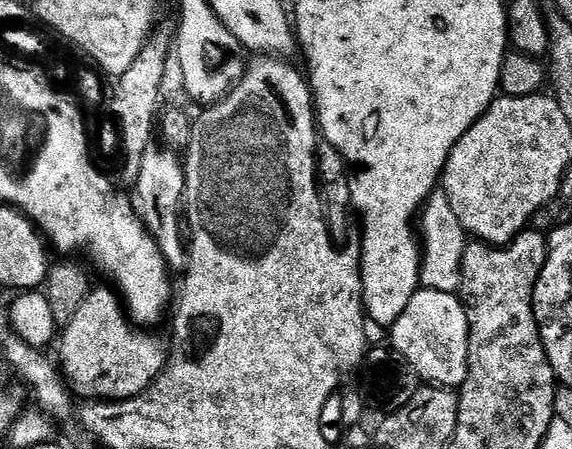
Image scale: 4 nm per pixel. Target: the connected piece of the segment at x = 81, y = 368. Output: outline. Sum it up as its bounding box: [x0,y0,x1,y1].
[59,287,171,402]

